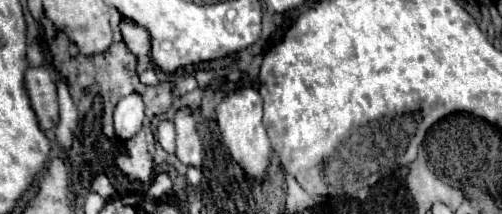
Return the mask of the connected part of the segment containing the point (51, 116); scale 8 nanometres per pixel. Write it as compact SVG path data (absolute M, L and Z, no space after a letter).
M29 67L25 73L25 87L41 129L53 129L59 123L59 105L57 87L51 71L45 67Z

